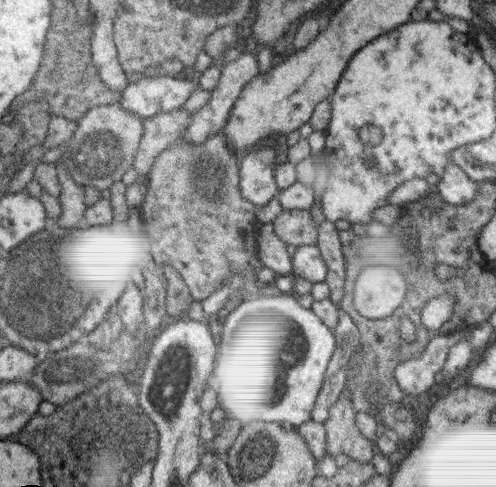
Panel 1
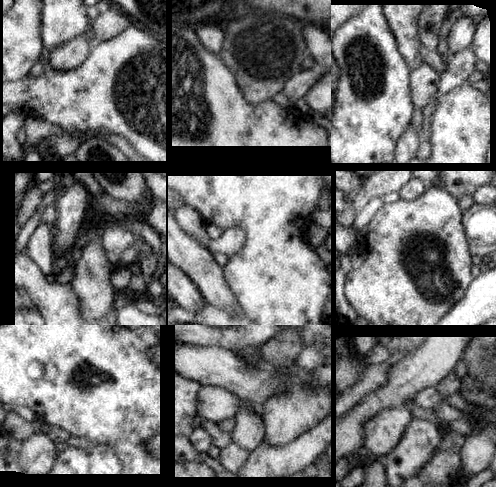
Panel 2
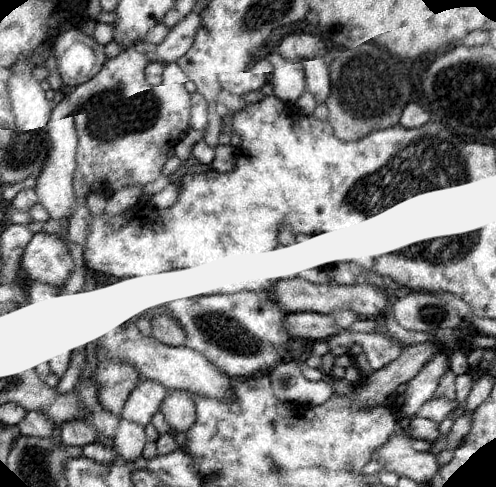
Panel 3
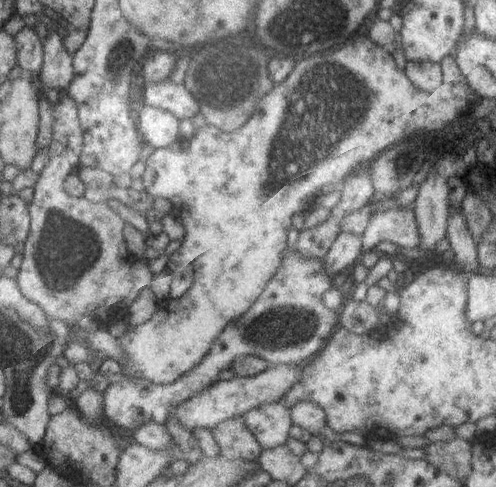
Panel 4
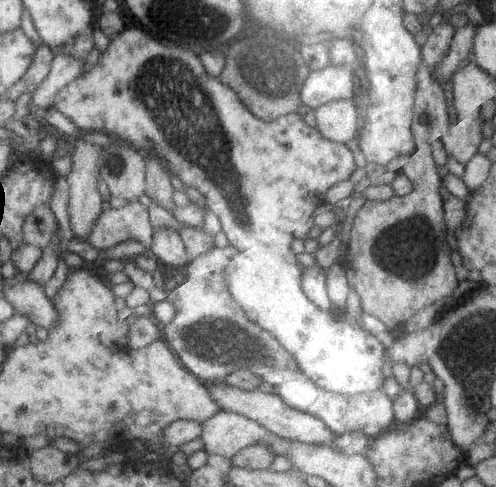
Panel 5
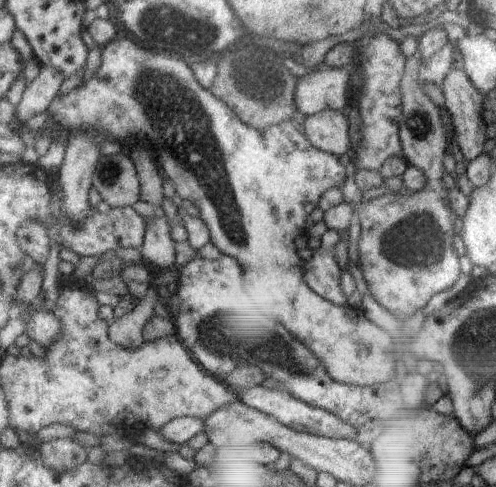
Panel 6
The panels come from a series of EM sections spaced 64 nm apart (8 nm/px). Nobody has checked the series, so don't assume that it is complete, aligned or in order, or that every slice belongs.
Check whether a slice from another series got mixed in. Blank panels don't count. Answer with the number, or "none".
1

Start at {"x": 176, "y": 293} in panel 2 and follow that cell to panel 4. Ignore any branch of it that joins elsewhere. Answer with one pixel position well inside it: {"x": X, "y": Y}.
{"x": 346, "y": 251}

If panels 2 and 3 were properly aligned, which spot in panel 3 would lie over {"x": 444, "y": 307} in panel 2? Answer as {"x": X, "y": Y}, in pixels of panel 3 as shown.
{"x": 80, "y": 140}

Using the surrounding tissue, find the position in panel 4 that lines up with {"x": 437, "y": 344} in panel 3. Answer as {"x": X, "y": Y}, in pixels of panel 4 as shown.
{"x": 433, "y": 178}

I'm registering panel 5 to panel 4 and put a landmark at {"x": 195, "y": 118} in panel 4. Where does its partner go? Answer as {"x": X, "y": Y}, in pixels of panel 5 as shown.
{"x": 299, "y": 106}

